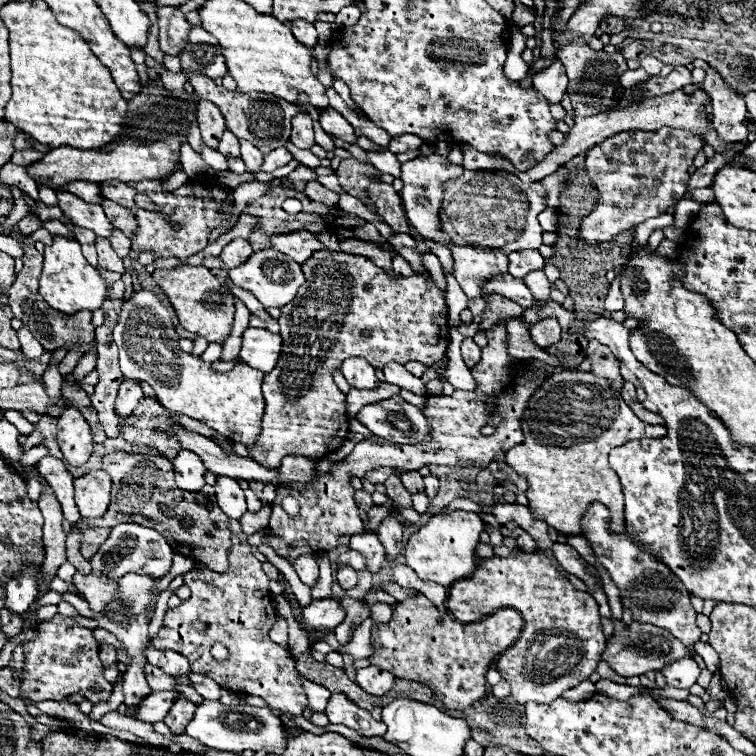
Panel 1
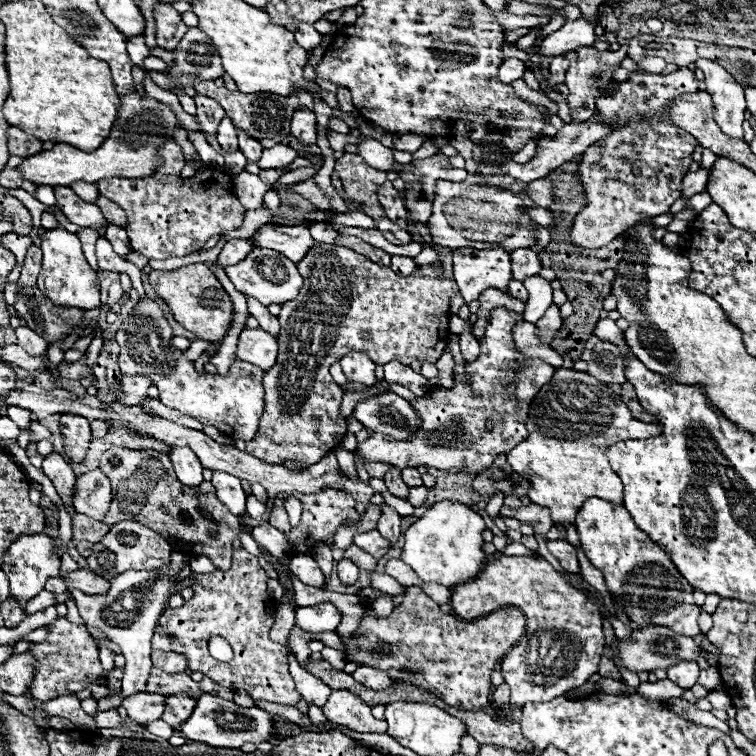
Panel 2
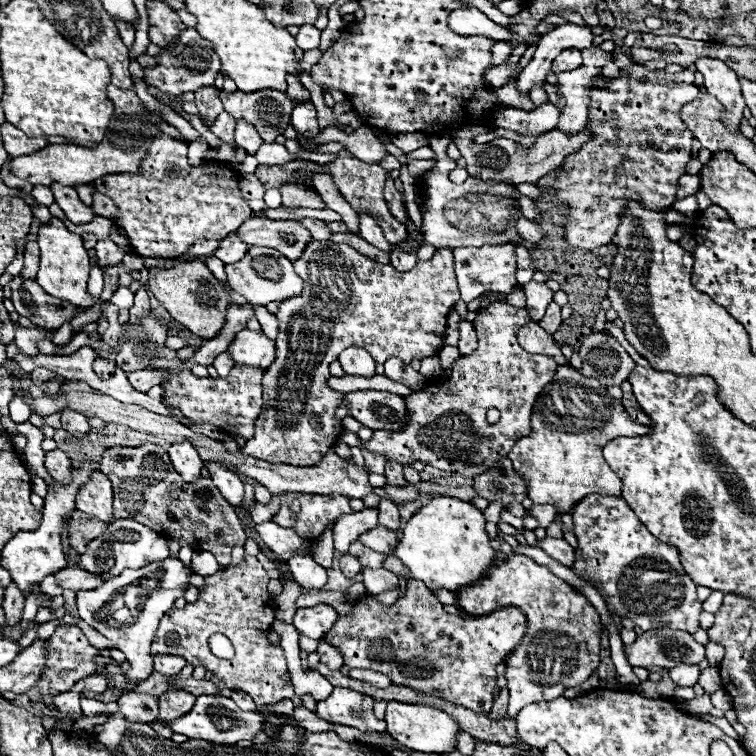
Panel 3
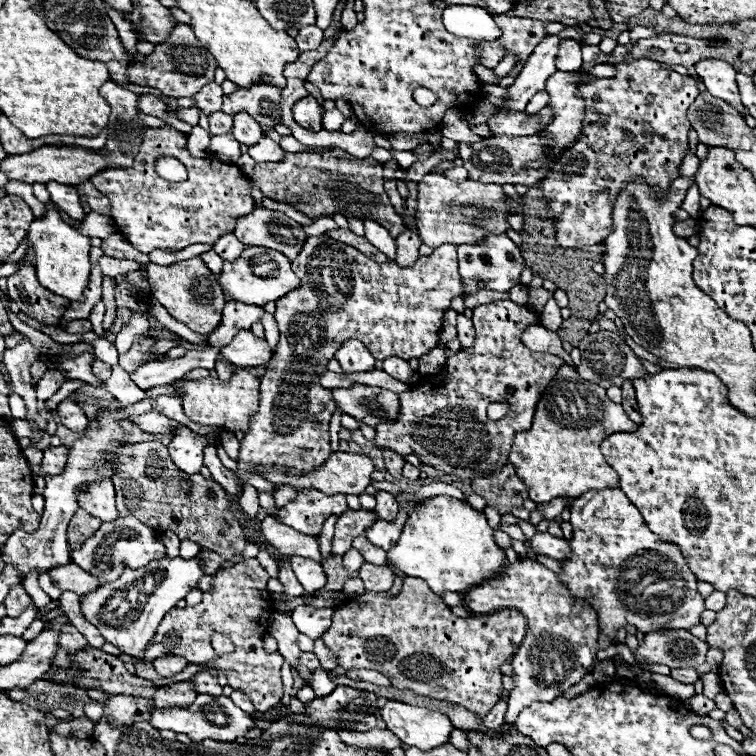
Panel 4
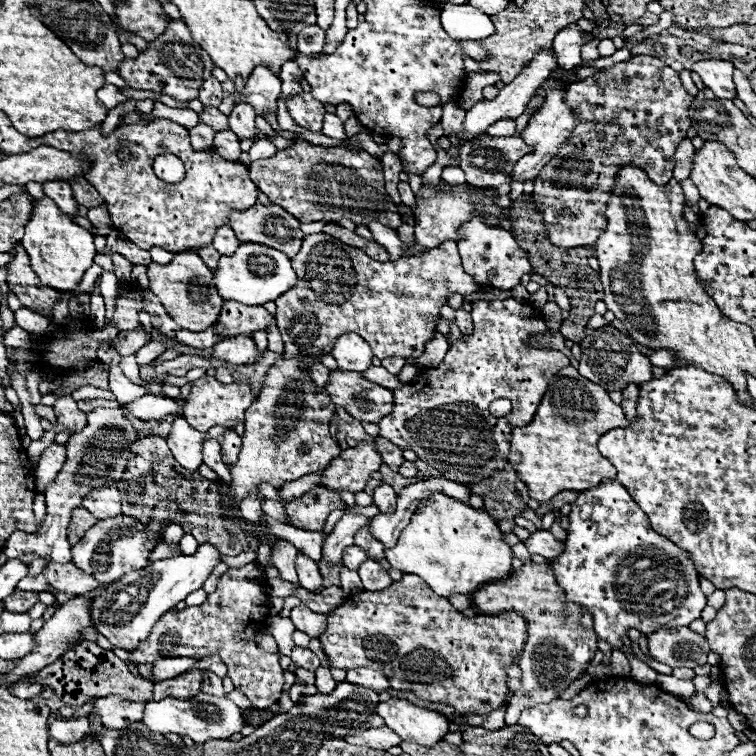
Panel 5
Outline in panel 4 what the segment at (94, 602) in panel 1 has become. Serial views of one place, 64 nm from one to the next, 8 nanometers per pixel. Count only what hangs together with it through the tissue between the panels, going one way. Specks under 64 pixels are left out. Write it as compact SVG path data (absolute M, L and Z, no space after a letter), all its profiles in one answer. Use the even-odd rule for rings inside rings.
M66 564L66 566L58 566L52 568L50 572L52 582L60 588L60 590L72 590L76 594L84 594L84 592L92 592L92 588L100 586L100 580L88 572L84 572L80 566L76 564Z

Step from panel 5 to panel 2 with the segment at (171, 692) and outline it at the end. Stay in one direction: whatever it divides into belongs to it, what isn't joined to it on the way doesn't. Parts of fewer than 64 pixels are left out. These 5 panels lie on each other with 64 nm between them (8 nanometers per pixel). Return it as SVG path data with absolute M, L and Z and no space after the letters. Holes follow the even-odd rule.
M176 694L176 696L168 696L166 700L166 710L162 720L166 724L170 724L174 730L180 728L180 724L184 724L184 720L188 720L188 716L192 714L196 706L196 700L186 696L186 694Z

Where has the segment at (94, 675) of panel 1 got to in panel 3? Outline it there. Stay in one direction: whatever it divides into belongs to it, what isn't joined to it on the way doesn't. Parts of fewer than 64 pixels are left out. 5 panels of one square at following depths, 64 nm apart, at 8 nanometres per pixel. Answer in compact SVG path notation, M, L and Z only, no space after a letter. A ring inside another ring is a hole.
M60 622L56 626L56 632L50 636L50 640L46 644L46 664L44 664L40 680L38 680L40 696L56 696L56 694L68 692L76 686L76 682L80 682L88 676L94 676L98 672L98 666L94 660L96 654L98 654L98 650L94 646L90 646L90 642L86 640L86 636L82 634L82 630L78 626Z

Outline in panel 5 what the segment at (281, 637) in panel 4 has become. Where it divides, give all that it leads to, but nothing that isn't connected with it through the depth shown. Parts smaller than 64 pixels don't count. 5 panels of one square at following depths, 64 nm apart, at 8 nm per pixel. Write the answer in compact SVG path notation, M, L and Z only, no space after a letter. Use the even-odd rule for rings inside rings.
M270 616L268 618L268 626L266 626L268 634L272 634L276 638L276 643L280 653L290 657L295 644L293 642L296 626L292 624L292 620L282 618L282 616Z

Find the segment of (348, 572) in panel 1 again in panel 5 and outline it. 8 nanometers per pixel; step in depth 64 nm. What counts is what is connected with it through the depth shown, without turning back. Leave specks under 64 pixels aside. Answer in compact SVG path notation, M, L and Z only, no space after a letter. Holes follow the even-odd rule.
M348 546L348 548L344 550L344 560L342 560L342 564L344 564L346 568L350 568L350 570L358 570L360 564L362 564L364 560L366 560L366 552L364 552L362 548Z

